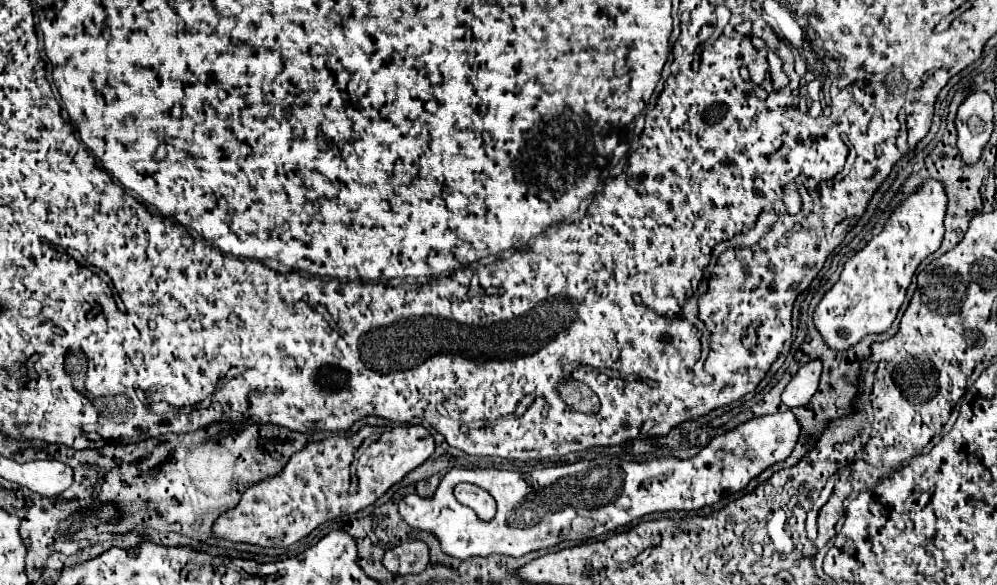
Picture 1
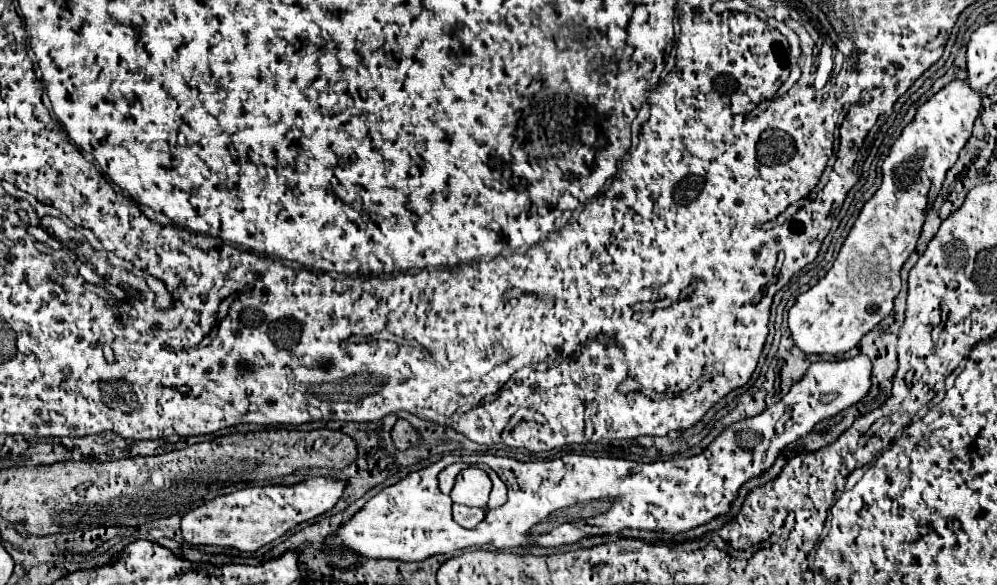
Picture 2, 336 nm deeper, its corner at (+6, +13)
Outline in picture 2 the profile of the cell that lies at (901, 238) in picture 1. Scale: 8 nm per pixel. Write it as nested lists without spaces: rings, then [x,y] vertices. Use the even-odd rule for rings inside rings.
[[[951,80],[937,94],[933,94],[925,104],[917,108],[915,118],[903,128],[901,136],[893,142],[889,156],[883,162],[883,184],[875,196],[865,202],[857,222],[853,224],[849,236],[845,238],[833,268],[805,294],[801,294],[789,308],[789,330],[797,348],[805,354],[843,354],[849,352],[867,332],[871,332],[889,312],[893,310],[893,300],[901,290],[899,270],[915,250],[915,244],[925,222],[925,214],[935,202],[947,170],[957,162],[961,148],[967,144],[973,122],[981,108],[981,94],[967,86],[967,80]]]

